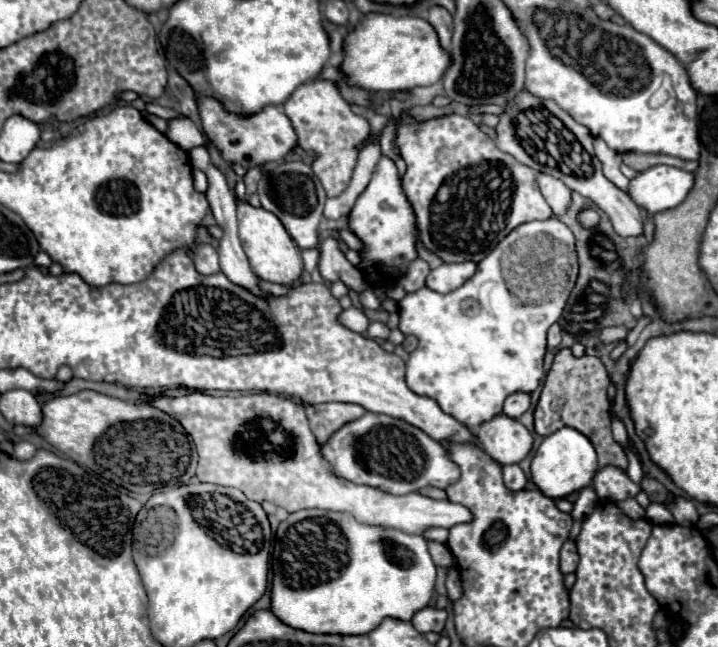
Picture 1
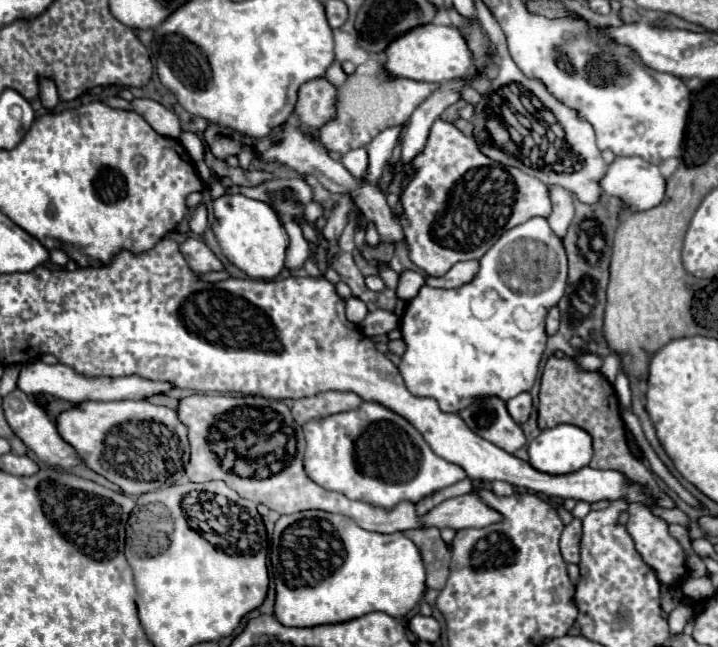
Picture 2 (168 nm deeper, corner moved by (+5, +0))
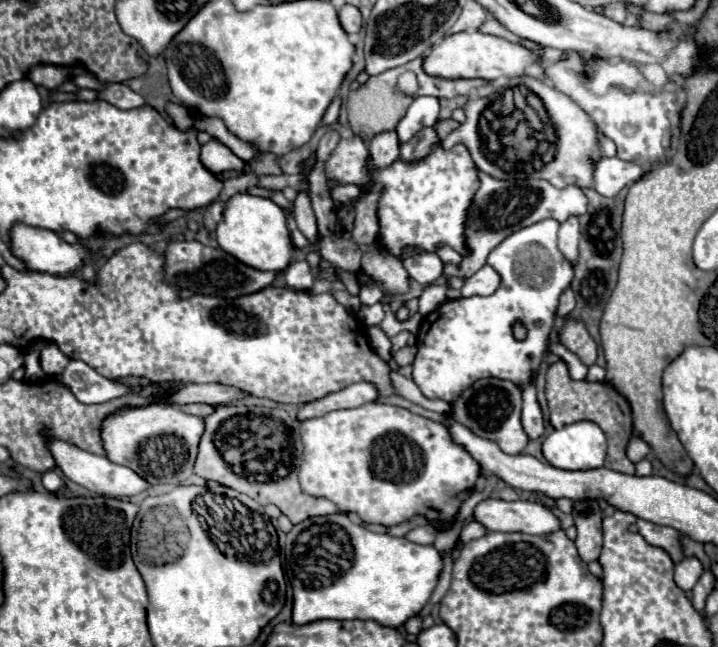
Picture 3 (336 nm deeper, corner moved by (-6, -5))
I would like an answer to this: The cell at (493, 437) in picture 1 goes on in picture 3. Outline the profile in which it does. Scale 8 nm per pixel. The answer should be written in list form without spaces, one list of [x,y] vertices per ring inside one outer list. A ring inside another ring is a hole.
[[[484,379],[484,381],[476,381],[472,389],[464,391],[464,397],[460,397],[456,405],[452,405],[450,415],[468,429],[472,429],[472,433],[476,433],[478,437],[496,441],[504,453],[516,455],[522,453],[530,441],[530,437],[526,435],[520,423],[520,411],[522,411],[522,391],[516,389],[512,381]]]

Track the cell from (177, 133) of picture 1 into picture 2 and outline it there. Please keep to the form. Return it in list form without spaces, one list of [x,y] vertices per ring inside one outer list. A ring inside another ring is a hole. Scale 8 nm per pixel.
[[[133,98],[131,106],[139,116],[143,116],[151,124],[151,128],[155,132],[169,136],[169,138],[179,138],[181,124],[179,124],[179,118],[175,116],[175,112],[171,112],[163,104],[155,102],[155,100],[147,100],[147,98]]]

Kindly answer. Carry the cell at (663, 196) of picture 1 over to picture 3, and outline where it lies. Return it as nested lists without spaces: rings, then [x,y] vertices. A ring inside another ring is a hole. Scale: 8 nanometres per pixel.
[[[602,157],[594,169],[594,189],[604,197],[616,197],[624,187],[634,185],[648,173],[646,167],[618,157]]]

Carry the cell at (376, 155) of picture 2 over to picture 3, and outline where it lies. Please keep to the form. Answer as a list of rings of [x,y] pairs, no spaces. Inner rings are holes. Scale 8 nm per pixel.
[[[436,97],[414,99],[414,103],[408,107],[408,113],[404,115],[404,119],[396,127],[396,135],[398,135],[400,145],[410,141],[422,127],[434,125],[438,119],[438,111],[440,111],[440,105],[438,105]]]

